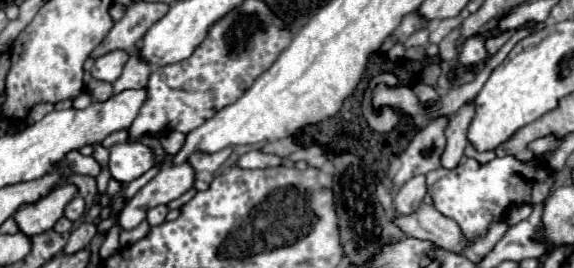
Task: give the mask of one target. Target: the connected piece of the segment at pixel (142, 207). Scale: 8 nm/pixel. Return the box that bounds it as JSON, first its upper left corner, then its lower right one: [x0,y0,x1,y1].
[119,163,195,229]

